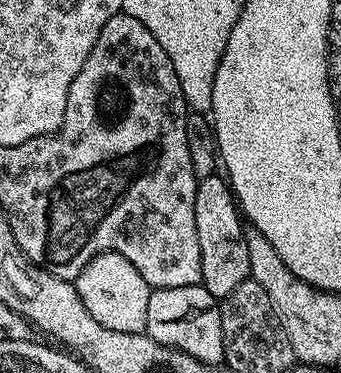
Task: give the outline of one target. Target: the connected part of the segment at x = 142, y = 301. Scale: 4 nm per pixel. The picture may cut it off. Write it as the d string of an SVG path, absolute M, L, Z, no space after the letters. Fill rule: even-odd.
M106 252L96 254L82 268L82 272L74 280L78 296L82 296L82 304L86 304L86 312L102 324L102 328L110 328L114 332L130 332L131 334L143 334L148 328L148 309L150 308L150 296L152 290L142 280L142 272L126 260L126 256Z

